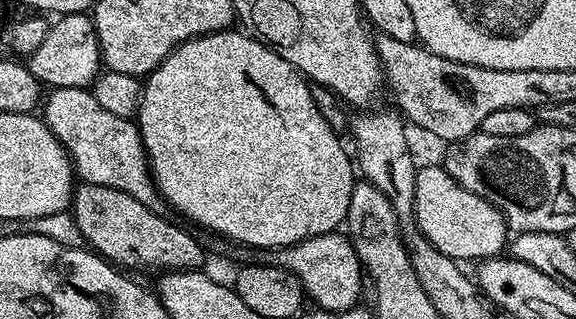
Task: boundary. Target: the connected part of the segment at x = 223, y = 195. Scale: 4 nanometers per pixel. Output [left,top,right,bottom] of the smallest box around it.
[137,30,357,250]

